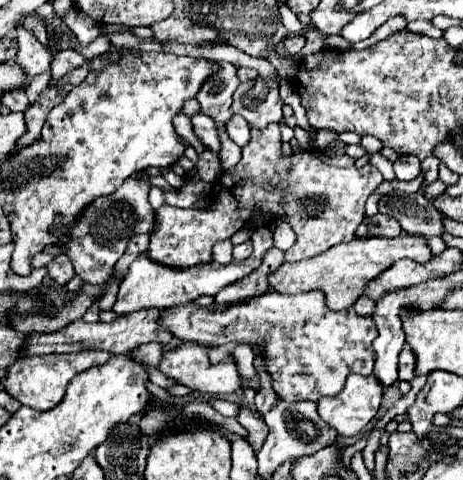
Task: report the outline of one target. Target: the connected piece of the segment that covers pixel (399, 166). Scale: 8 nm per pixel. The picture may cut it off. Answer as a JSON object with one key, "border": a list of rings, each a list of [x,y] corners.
{"border":[[[399,156],[397,162],[393,164],[395,168],[395,174],[399,180],[415,180],[419,174],[421,174],[421,162],[419,158],[411,158],[411,156]]]}

